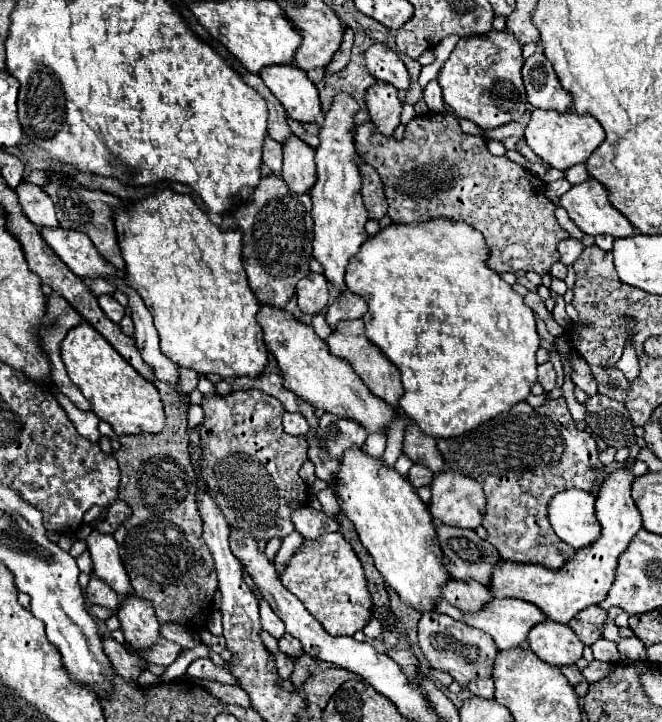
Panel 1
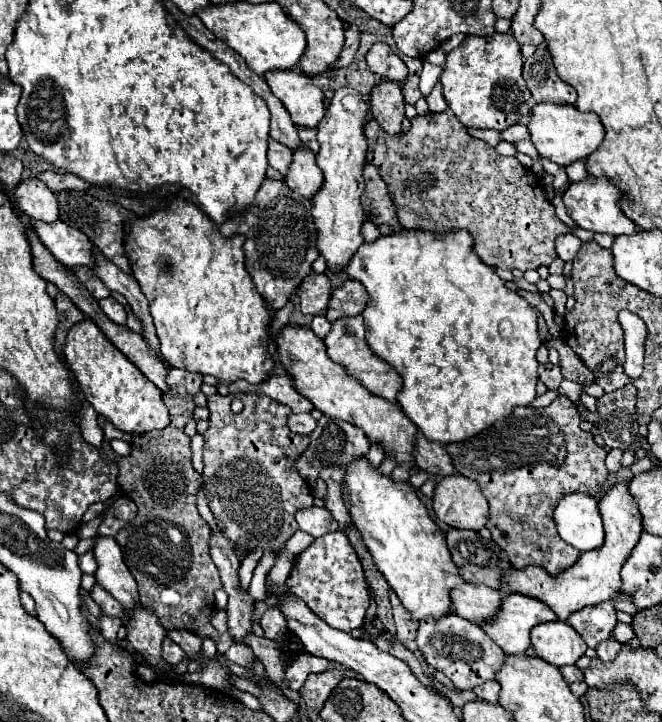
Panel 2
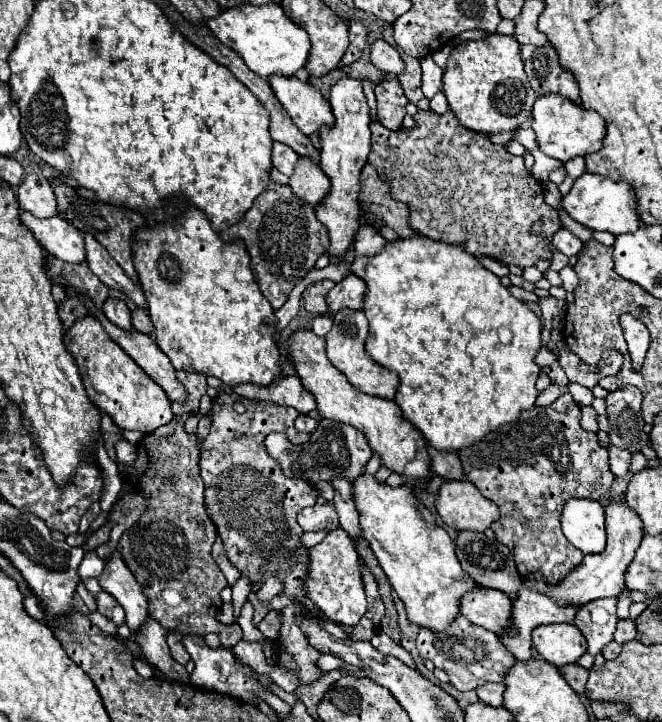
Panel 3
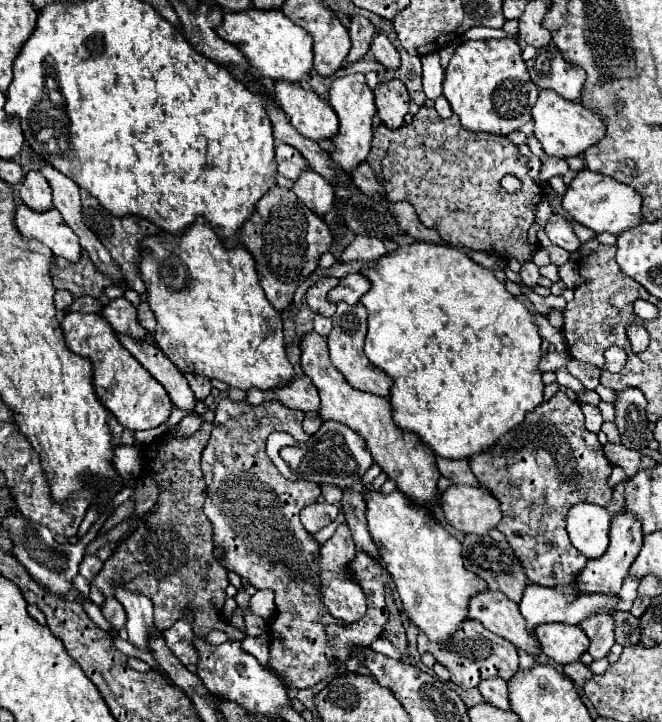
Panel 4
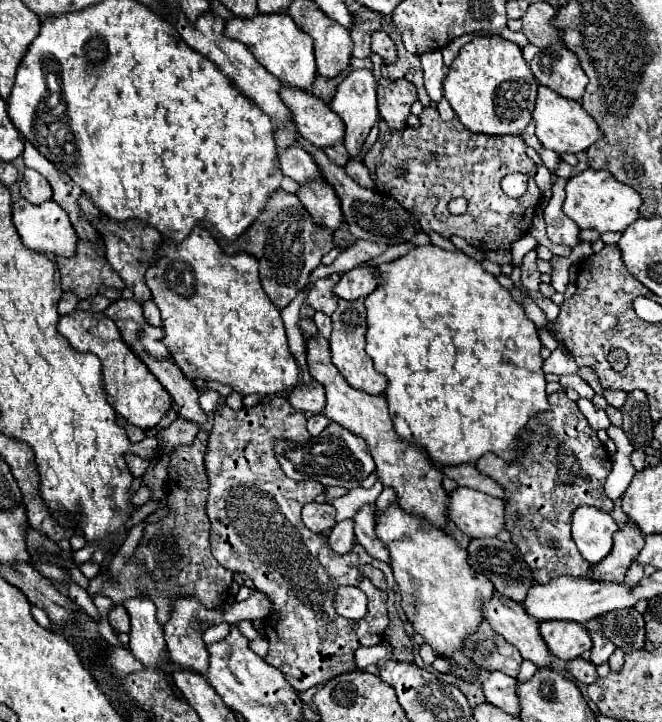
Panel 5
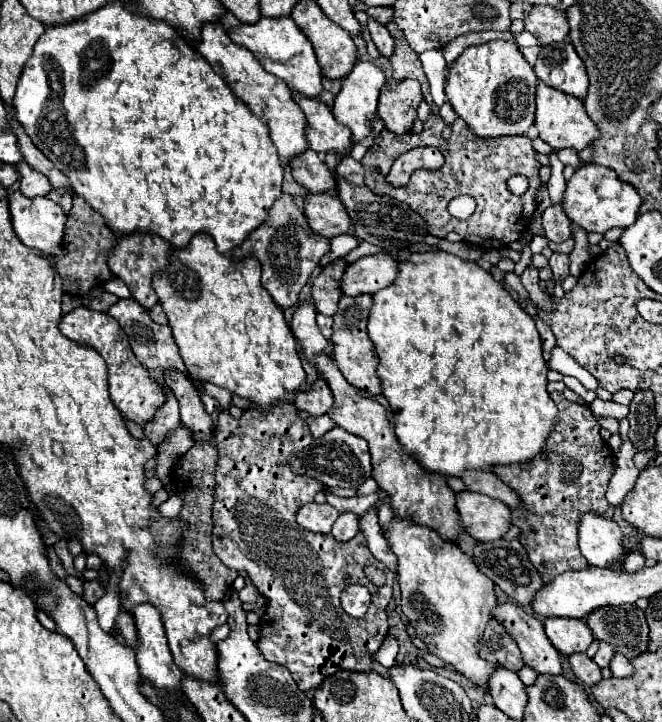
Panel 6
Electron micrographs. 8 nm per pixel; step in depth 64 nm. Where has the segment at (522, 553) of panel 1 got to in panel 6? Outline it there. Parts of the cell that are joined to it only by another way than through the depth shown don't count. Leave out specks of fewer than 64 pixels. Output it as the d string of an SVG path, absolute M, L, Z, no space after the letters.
M550 392L550 398L558 408L560 422L550 434L542 454L526 464L492 468L498 478L518 492L528 508L528 514L512 510L512 522L522 530L520 542L546 584L558 574L584 570L588 566L576 544L576 524L580 524L580 516L584 516L584 512L598 512L604 518L612 518L614 512L614 506L604 498L614 474L614 452L600 438L600 422L590 406L568 402L562 392Z

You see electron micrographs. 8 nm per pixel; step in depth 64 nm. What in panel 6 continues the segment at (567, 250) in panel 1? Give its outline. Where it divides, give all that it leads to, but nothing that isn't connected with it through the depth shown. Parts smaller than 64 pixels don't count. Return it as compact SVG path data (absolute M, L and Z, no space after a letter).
M550 206L544 210L542 228L552 242L564 242L572 236L571 220L560 206Z

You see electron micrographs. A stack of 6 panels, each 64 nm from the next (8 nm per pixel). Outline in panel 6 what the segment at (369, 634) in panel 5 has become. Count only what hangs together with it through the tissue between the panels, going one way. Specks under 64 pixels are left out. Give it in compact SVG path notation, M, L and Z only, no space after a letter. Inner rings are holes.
M280 402L280 404L272 406L272 408L258 408L258 406L256 406L256 408L248 408L248 410L244 410L244 414L242 414L240 420L232 418L228 412L220 412L218 424L216 424L214 432L216 432L216 440L218 440L216 450L218 450L218 456L220 456L220 458L218 458L218 468L216 468L216 482L218 482L218 484L216 484L216 502L214 502L212 544L214 544L214 548L216 548L218 558L220 558L224 564L228 564L230 568L246 570L248 576L252 578L252 584L254 584L254 586L260 590L260 594L266 598L266 610L264 610L264 614L262 614L262 618L260 618L260 624L258 624L258 626L260 626L260 638L258 638L258 642L256 642L258 648L260 648L260 652L262 652L262 656L264 656L268 662L276 662L276 664L286 666L286 668L292 672L292 678L296 680L298 688L304 690L304 692L306 692L306 690L312 690L312 688L318 688L320 682L322 682L326 676L334 674L336 670L370 672L370 668L372 668L372 664L374 664L374 656L376 656L376 652L380 650L384 638L388 636L386 606L388 606L388 602L390 602L390 598L392 598L394 572L390 572L380 560L376 560L376 558L372 556L372 552L368 550L366 536L364 536L362 532L358 532L358 534L356 534L352 540L348 540L348 542L338 542L332 534L314 534L314 532L308 532L308 530L304 530L304 528L300 528L300 526L296 524L296 510L304 504L314 502L316 494L324 488L318 480L312 480L310 476L298 476L298 474L292 470L292 466L290 466L290 458L294 456L294 452L300 450L300 448L310 448L310 444L312 444L312 440L314 440L314 438L310 436L310 430L308 430L306 422L304 422L302 418L298 418L294 404L290 404L290 402ZM364 566L376 566L376 568L380 568L380 570L384 572L384 576L386 576L386 584L384 584L384 586L374 586L374 582L370 582L370 580L366 578ZM354 582L368 586L368 590L372 592L372 604L370 604L370 608L368 608L368 618L356 620L356 618L348 616L348 614L340 608L340 592L342 592L348 584L354 584Z

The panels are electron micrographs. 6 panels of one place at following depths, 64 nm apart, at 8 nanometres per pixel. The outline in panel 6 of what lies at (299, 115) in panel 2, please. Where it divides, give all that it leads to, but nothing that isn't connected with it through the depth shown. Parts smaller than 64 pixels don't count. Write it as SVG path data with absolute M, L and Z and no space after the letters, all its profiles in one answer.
M300 94L294 96L296 96L296 104L300 104L308 120L310 148L318 154L326 154L334 150L338 156L344 156L346 152L350 152L352 134L348 132L346 126L336 122L332 110L316 98L306 98Z

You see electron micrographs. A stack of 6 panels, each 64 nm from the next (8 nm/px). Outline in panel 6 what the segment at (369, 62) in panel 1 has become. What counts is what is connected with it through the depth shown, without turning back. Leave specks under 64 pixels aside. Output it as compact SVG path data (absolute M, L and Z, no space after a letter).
M368 18L366 28L368 28L368 32L370 32L370 36L372 36L378 52L382 56L392 56L392 52L394 52L394 38L390 36L388 28L382 26L378 20L372 20L372 18Z

